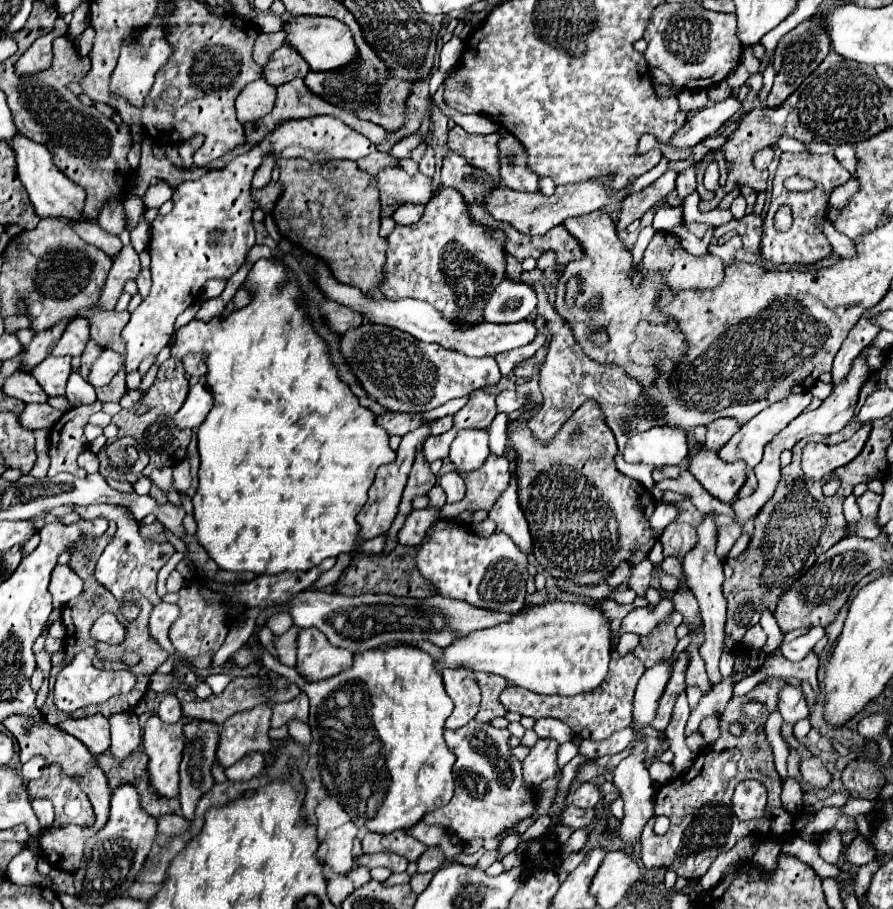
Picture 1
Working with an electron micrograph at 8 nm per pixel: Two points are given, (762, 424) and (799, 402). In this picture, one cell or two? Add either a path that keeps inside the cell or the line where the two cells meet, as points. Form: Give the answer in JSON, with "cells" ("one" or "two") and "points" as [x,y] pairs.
{"cells":"one","points":[[780,415]]}

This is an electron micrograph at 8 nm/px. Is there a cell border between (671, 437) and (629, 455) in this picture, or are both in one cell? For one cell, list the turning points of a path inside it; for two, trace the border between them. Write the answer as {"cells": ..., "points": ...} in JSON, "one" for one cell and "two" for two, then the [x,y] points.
{"cells":"one","points":[[650,449]]}

